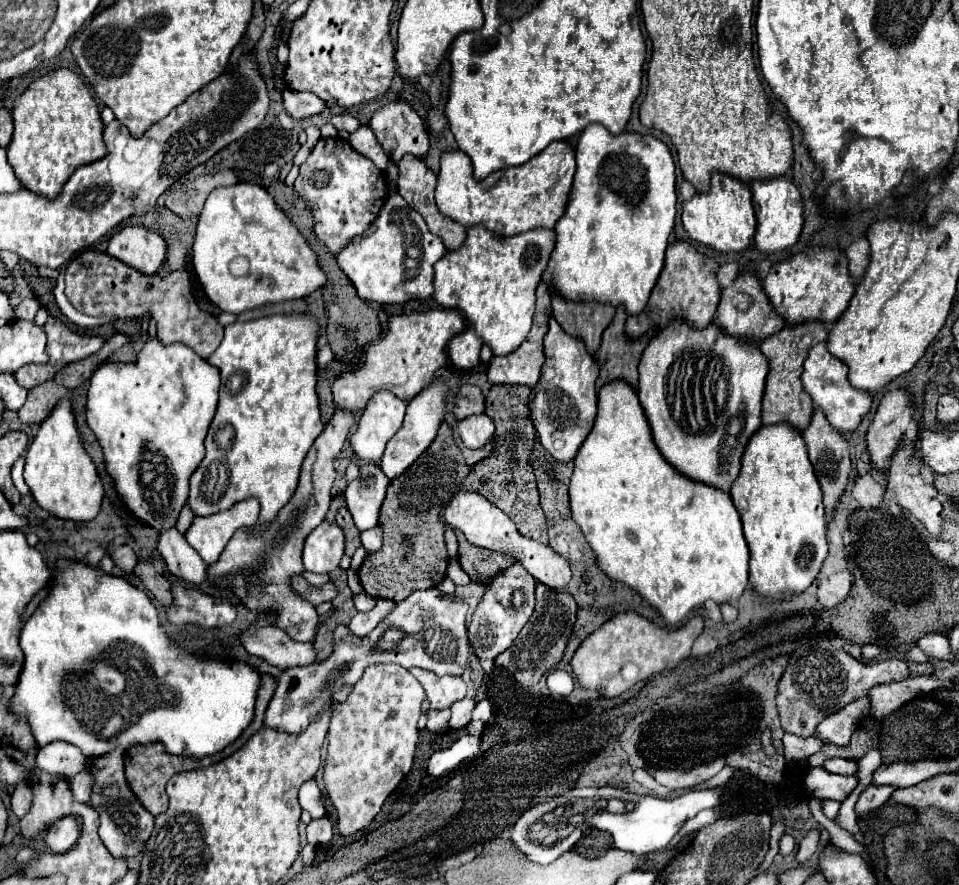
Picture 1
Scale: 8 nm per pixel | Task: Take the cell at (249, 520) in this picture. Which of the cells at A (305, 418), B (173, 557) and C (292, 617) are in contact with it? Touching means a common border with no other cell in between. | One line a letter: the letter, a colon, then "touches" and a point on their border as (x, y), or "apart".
A: touches (233, 506)
B: touches (195, 550)
C: touches (226, 545)

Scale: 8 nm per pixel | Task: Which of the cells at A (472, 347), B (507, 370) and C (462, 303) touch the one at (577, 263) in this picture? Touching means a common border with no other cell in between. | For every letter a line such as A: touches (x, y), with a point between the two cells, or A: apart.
A: apart
B: touches (547, 283)
C: touches (551, 253)

